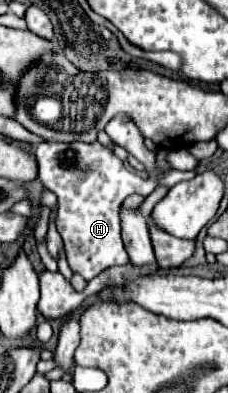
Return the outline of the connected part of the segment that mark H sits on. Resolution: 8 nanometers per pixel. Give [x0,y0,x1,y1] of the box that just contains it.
[34,141,158,281]

